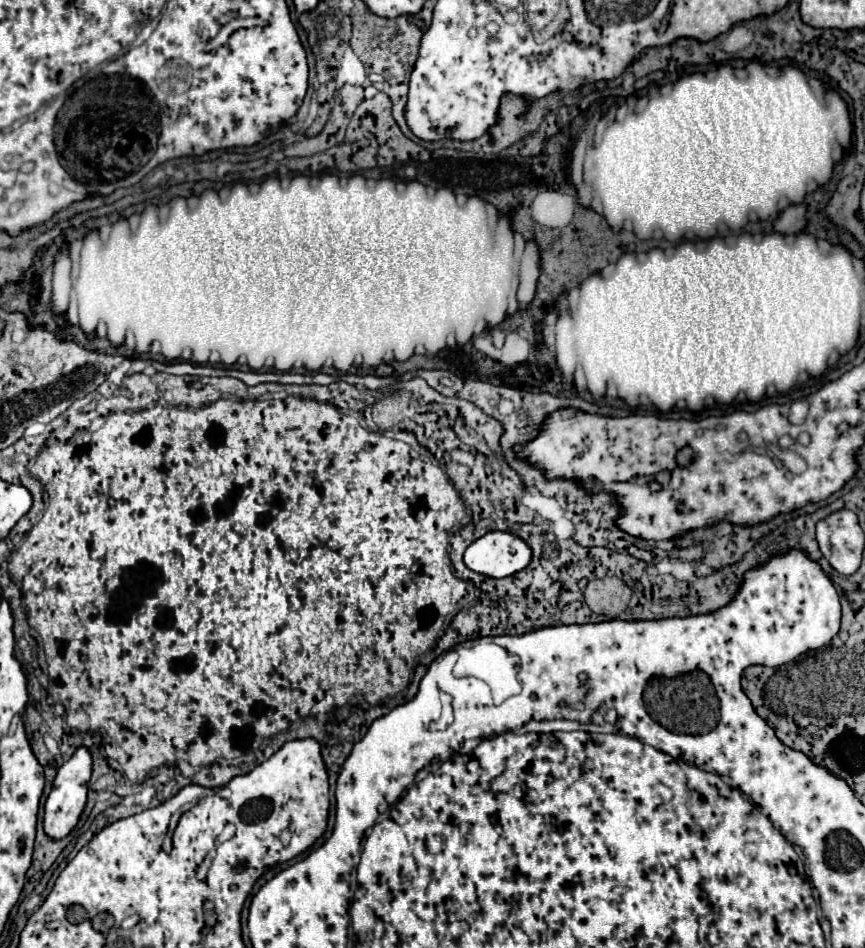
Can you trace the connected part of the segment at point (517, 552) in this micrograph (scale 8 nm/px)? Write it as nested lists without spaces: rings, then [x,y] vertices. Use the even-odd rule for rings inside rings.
[[[493,530],[477,538],[465,550],[465,564],[473,572],[499,579],[514,576],[527,568],[531,556],[533,552],[523,538],[511,532]]]

